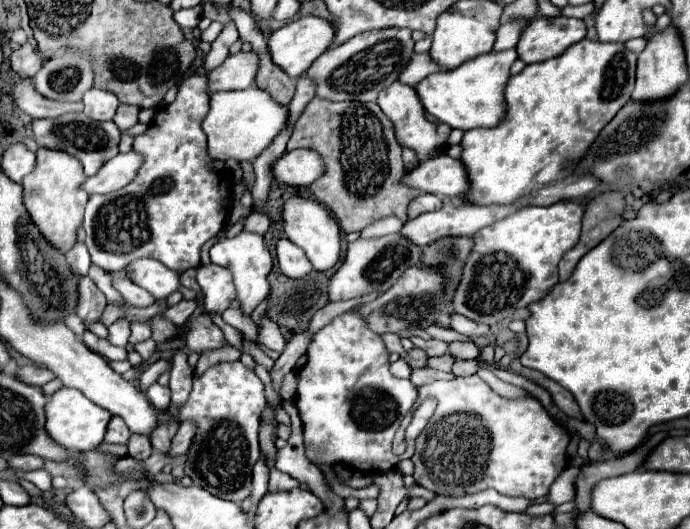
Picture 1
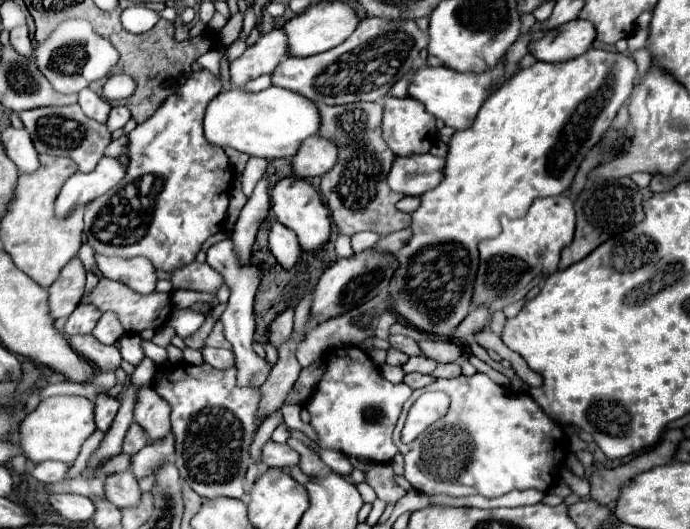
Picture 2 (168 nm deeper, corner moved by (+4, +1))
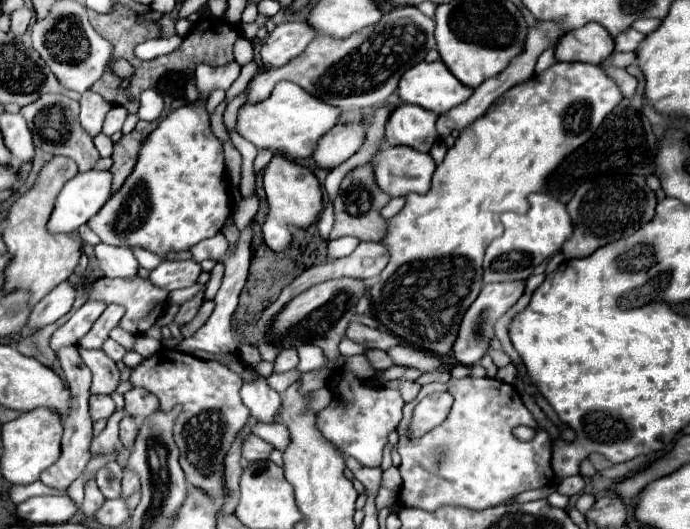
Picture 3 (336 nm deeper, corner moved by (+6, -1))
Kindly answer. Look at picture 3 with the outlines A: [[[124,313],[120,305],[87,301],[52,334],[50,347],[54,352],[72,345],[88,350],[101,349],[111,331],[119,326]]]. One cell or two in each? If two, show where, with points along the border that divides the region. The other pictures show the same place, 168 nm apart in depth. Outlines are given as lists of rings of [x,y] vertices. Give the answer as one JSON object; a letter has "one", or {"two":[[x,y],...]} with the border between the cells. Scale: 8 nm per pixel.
{"A":{"two":[[108,305],[77,341],[77,344]]}}

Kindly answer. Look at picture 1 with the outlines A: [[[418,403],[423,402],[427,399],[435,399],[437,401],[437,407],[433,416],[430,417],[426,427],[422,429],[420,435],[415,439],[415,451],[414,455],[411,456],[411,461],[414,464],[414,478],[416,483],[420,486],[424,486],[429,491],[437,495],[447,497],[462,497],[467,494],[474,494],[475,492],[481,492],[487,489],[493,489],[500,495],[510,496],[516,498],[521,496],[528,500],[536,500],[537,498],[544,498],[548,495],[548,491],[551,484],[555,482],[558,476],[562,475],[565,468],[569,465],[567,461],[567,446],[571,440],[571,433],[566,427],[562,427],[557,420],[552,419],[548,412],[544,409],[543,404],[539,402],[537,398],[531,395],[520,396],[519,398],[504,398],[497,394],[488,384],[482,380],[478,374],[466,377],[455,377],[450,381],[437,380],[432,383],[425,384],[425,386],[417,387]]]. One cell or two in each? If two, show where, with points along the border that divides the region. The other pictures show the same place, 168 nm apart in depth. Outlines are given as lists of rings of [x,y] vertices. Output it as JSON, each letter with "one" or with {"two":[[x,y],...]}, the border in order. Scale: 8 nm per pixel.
{"A":"one"}

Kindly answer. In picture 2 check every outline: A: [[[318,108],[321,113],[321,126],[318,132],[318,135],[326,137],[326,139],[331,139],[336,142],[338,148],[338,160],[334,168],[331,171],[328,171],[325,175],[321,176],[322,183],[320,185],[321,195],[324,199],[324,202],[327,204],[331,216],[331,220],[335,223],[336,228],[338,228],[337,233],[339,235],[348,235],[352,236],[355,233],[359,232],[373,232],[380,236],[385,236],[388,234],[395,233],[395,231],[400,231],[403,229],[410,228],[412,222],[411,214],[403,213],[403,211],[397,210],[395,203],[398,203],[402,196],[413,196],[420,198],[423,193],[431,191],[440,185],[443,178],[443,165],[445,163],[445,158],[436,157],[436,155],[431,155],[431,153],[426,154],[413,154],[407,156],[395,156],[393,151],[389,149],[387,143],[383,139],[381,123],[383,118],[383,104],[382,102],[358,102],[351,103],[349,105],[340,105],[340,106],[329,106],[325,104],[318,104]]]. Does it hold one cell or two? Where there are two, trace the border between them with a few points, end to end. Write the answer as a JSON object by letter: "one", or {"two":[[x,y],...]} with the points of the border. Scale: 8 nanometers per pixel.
{"A":{"two":[[395,156],[388,168],[386,181],[401,196]]}}

